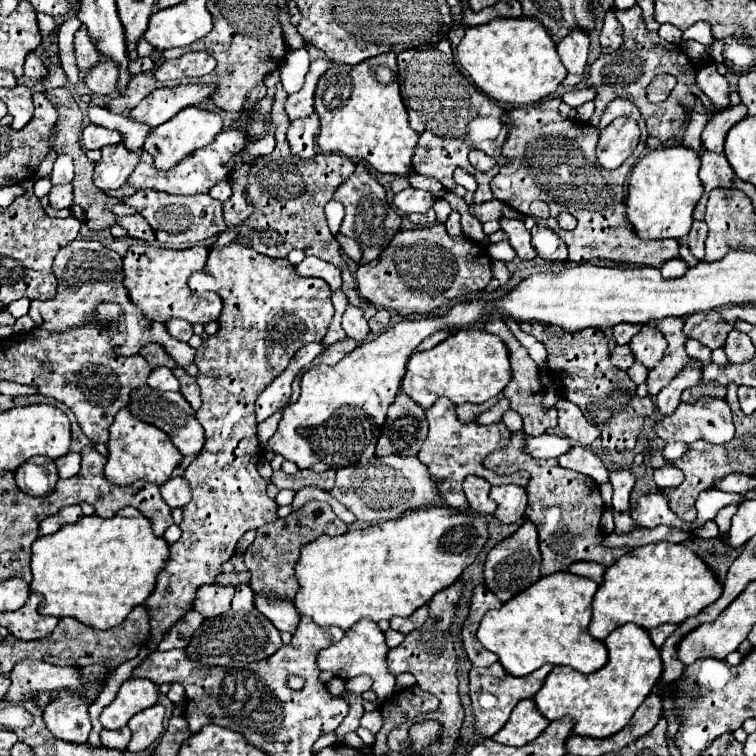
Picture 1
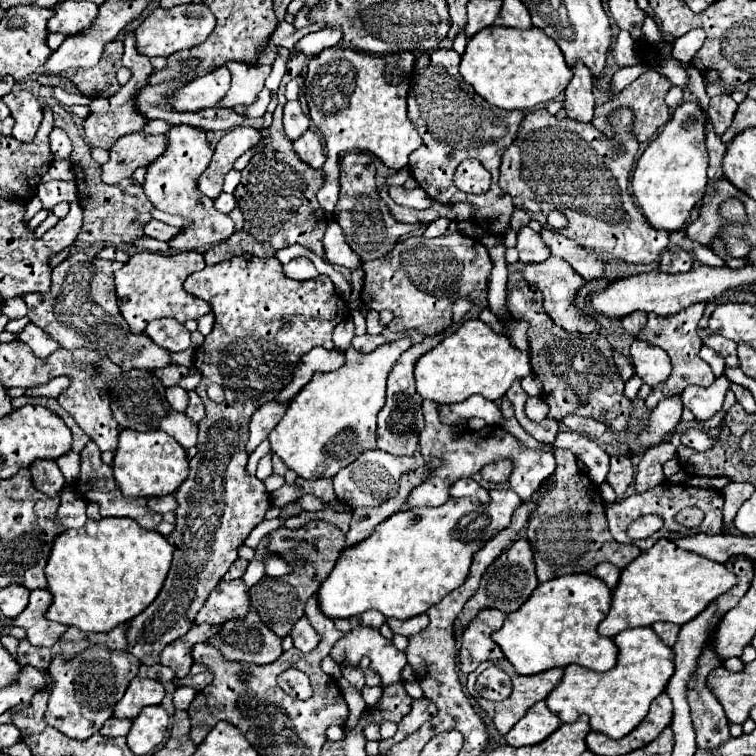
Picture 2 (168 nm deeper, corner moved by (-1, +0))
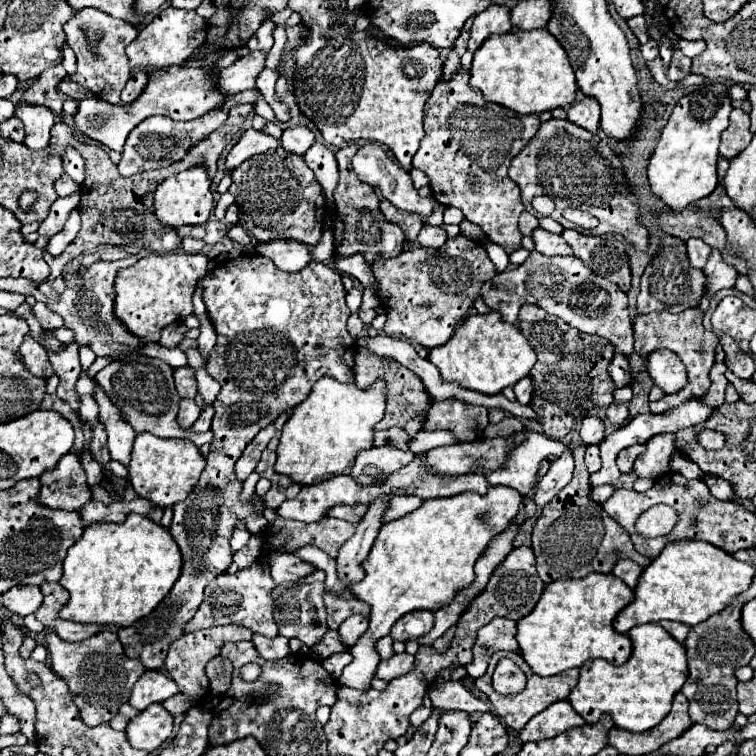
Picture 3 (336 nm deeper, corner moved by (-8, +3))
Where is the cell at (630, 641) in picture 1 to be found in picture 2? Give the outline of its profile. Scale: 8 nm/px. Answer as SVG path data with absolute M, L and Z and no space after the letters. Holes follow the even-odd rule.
M651 627L625 629L615 635L617 641L617 665L605 673L595 673L579 665L565 667L565 675L553 689L545 703L563 721L573 723L579 715L589 715L589 725L597 733L605 733L611 739L621 739L631 733L647 715L651 701L665 691L669 677L673 675L673 653L659 641Z

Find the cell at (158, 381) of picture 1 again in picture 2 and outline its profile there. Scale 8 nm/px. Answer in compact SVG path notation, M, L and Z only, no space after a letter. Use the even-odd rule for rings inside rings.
M173 385L173 387L167 389L167 401L173 405L173 409L185 411L185 407L189 403L189 397L187 397L185 389L181 389L179 385Z

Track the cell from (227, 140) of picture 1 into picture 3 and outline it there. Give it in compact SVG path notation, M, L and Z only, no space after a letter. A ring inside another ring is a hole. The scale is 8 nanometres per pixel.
M250 128L250 130L246 130L240 136L238 144L228 154L228 158L226 158L226 170L234 170L236 166L240 166L240 162L252 158L254 154L262 154L262 152L274 150L278 146L280 146L280 140L272 138L270 134L264 134L264 132L258 132L254 128Z

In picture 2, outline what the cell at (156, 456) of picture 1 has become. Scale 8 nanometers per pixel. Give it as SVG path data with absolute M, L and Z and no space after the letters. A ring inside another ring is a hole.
M121 429L119 445L113 459L113 475L123 495L127 497L161 497L175 493L189 473L185 449L167 433L161 431L133 431Z

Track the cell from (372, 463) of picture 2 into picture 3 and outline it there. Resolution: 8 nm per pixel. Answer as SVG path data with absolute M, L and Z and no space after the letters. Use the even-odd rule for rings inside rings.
M394 446L362 450L352 468L352 478L358 478L360 484L372 484L380 476L400 470L402 466L412 462L412 458L414 458L412 452L404 452Z

